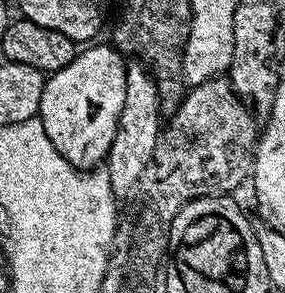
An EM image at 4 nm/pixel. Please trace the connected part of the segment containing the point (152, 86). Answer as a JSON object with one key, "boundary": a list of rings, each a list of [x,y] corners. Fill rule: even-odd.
{"boundary":[[[139,60],[127,62],[125,76],[125,104],[121,108],[121,116],[117,120],[117,136],[113,136],[113,144],[105,159],[105,168],[109,172],[111,190],[116,199],[123,200],[127,193],[134,191],[143,180],[143,172],[153,160],[153,152],[157,148],[161,118],[159,122],[159,86],[155,78],[146,70]]]}

